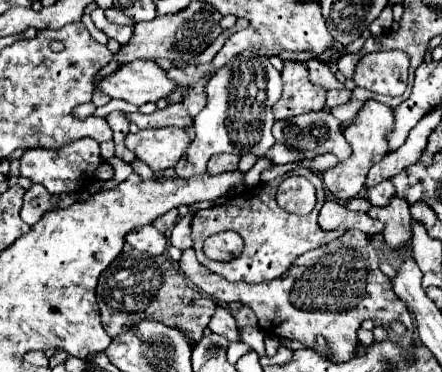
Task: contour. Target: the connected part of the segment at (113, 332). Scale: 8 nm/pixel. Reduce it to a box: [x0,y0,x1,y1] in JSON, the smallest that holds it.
[96,249,216,343]

